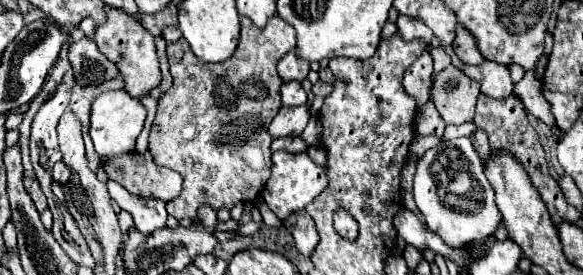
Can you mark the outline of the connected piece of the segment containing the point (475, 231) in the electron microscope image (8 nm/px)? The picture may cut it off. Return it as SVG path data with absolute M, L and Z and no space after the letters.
M455 138L455 147L460 150L462 155L465 154L465 158L469 160L471 164L471 172L477 176L479 184L483 186L483 192L485 192L485 200L475 208L475 212L455 212L451 210L449 206L445 206L441 202L441 198L437 196L437 182L429 170L431 162L435 160L439 148L431 148L423 154L423 158L417 162L417 172L415 172L415 180L413 180L413 196L415 196L415 204L423 216L423 222L427 224L427 228L435 234L441 236L441 240L449 246L449 248L455 248L455 250L466 249L469 245L475 242L484 242L493 236L497 232L497 228L501 226L501 218L499 218L499 208L495 206L495 192L491 190L491 184L487 182L485 174L483 174L483 166L481 166L481 160L471 144L471 138Z

